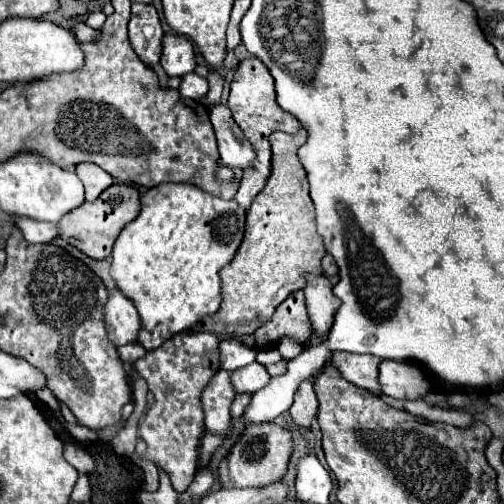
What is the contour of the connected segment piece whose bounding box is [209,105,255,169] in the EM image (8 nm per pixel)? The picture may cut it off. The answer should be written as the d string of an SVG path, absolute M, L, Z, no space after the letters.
M213 105L209 109L209 117L215 129L215 139L217 139L221 161L227 167L239 167L239 169L253 165L255 151L251 149L251 143L243 139L243 131L233 121L227 105Z

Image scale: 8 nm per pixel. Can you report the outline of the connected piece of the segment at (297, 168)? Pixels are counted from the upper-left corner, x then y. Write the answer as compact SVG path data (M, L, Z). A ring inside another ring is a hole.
M299 129L293 135L273 133L269 137L273 149L271 175L265 189L255 197L247 211L247 231L235 257L221 269L221 305L215 313L203 317L203 321L199 321L191 331L209 331L219 339L255 333L259 325L271 319L271 313L275 313L279 303L283 303L291 293L303 289L307 273L323 273L323 239L317 235L315 207L309 197L305 169L297 159L297 149L305 139L305 129Z

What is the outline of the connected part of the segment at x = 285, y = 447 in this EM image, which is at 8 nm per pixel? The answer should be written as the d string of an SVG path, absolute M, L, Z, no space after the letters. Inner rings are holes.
M275 423L249 425L243 429L229 455L219 463L219 485L223 489L245 489L245 487L263 487L275 481L281 481L287 473L287 463L293 451L291 433L281 429Z

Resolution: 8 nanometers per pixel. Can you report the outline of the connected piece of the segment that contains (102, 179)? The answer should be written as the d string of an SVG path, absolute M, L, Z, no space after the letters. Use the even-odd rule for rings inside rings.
M79 163L75 173L85 185L85 201L95 201L113 183L113 177L93 163Z

